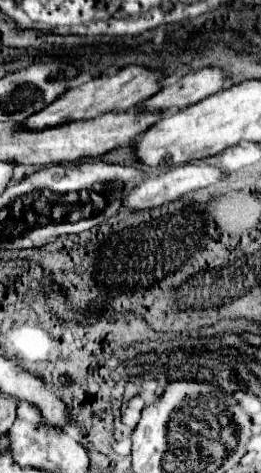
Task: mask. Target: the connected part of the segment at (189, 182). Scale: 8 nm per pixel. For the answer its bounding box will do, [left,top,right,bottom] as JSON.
[122,165,224,209]

